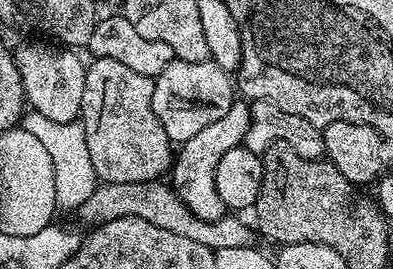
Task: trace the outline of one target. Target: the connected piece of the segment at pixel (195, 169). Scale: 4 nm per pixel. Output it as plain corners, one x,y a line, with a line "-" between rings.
236,100
229,112
225,112
225,116
213,120
213,124
201,128
197,136
189,136
189,140
185,140
178,147
169,171
169,182
175,194
185,204
185,208
193,212
193,216
210,222
224,217
225,208
217,192
217,164
221,161
221,156
229,152
229,148
244,145
250,123
250,105
246,101

